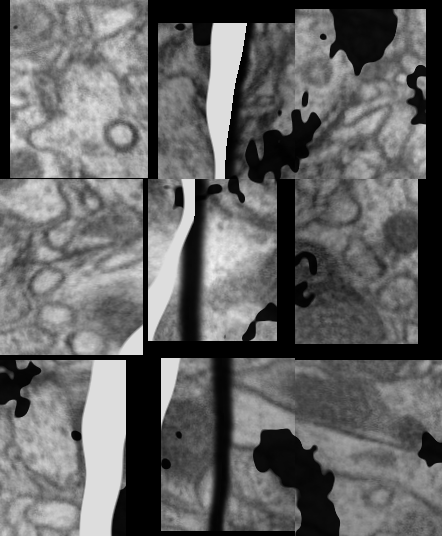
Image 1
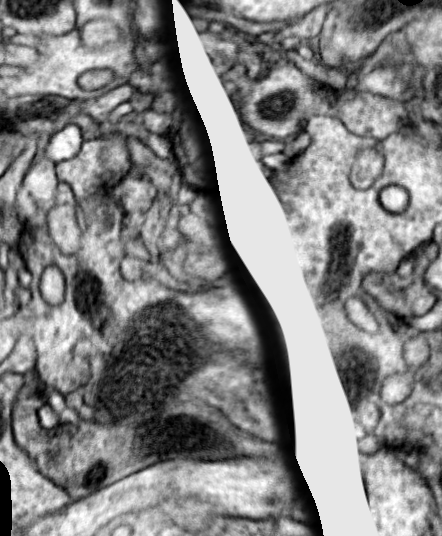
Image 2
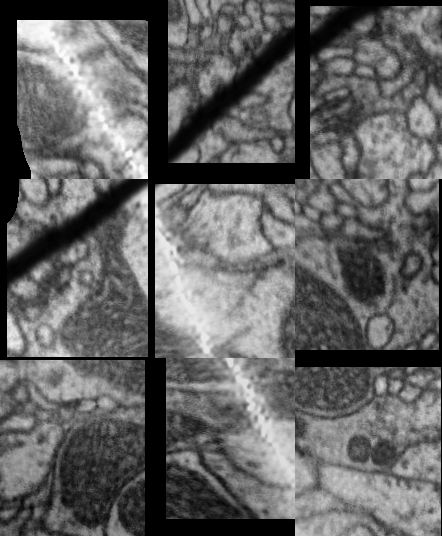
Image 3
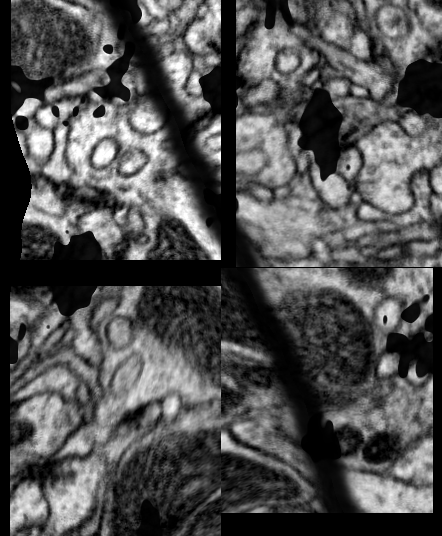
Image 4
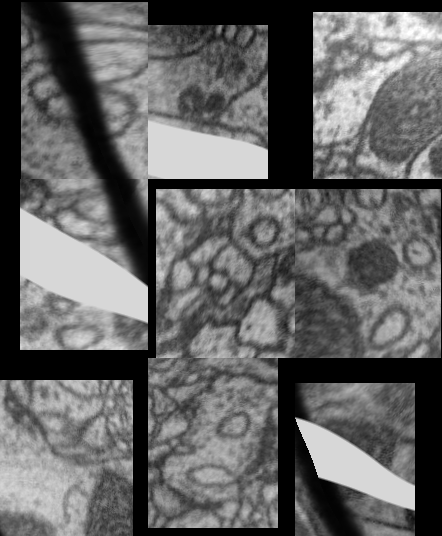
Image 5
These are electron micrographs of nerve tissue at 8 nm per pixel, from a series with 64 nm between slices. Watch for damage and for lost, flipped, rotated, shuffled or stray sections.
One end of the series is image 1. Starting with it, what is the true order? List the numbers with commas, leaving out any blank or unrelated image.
1, 2, 5, 3, 4

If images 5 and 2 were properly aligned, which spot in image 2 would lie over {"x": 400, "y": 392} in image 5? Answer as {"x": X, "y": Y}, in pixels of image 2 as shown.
{"x": 163, "y": 395}

